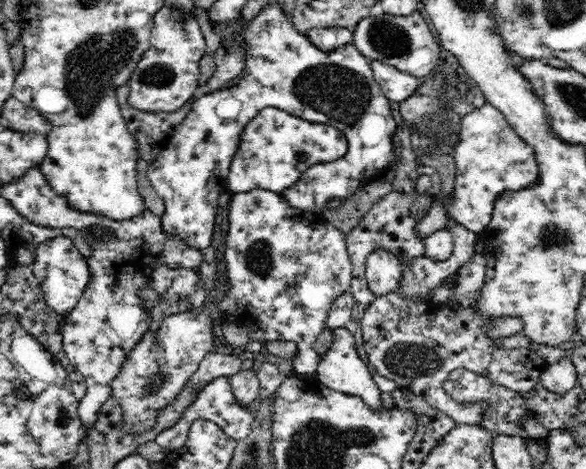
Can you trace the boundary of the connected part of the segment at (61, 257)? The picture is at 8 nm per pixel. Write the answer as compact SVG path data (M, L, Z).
M64 235L41 242L35 250L34 266L30 268L43 290L46 304L62 318L77 305L92 282L92 270L87 258L76 248L73 239Z

